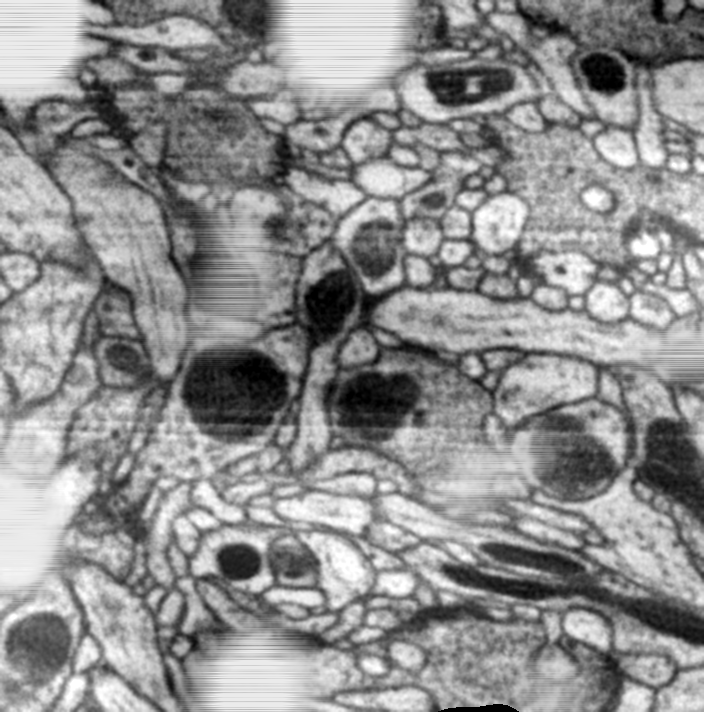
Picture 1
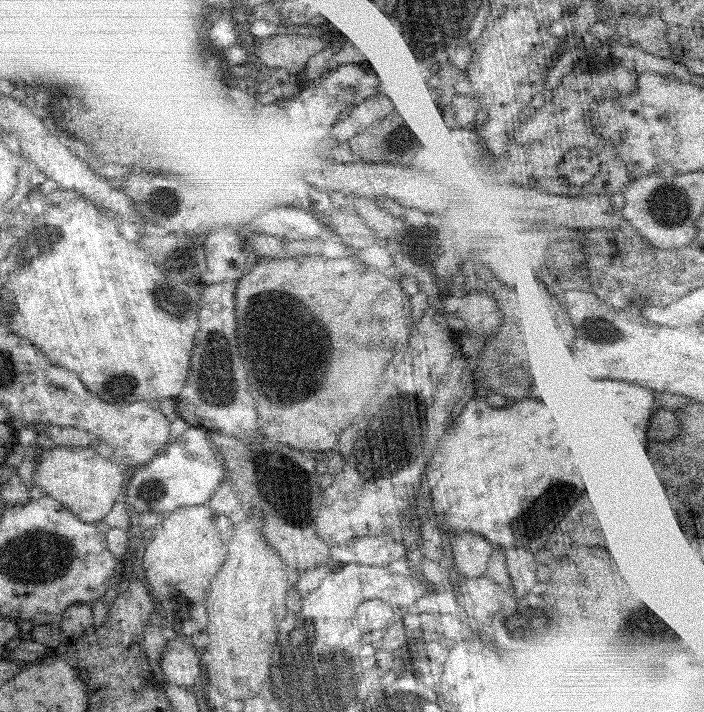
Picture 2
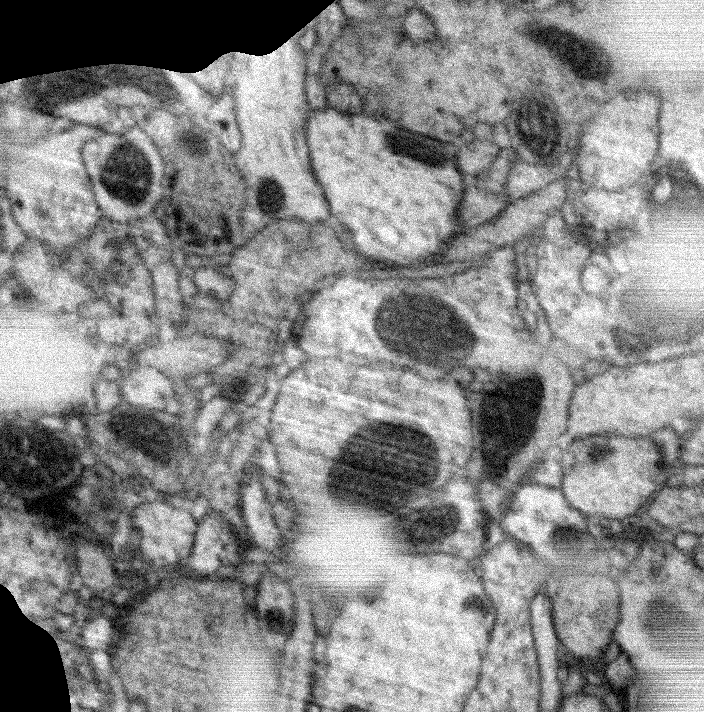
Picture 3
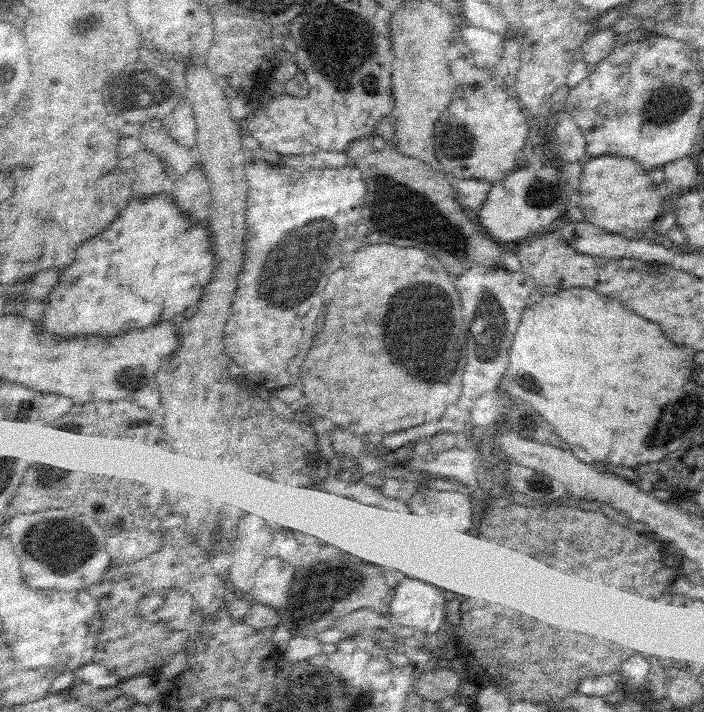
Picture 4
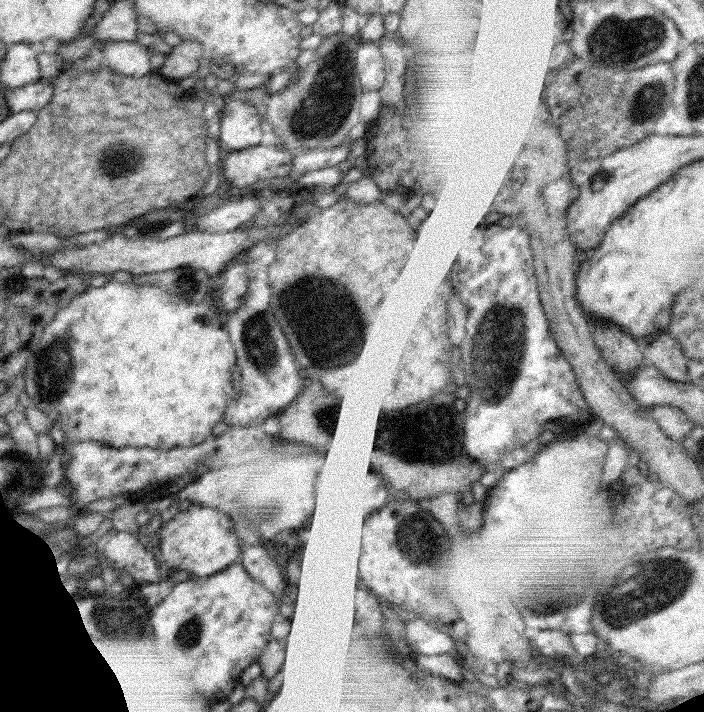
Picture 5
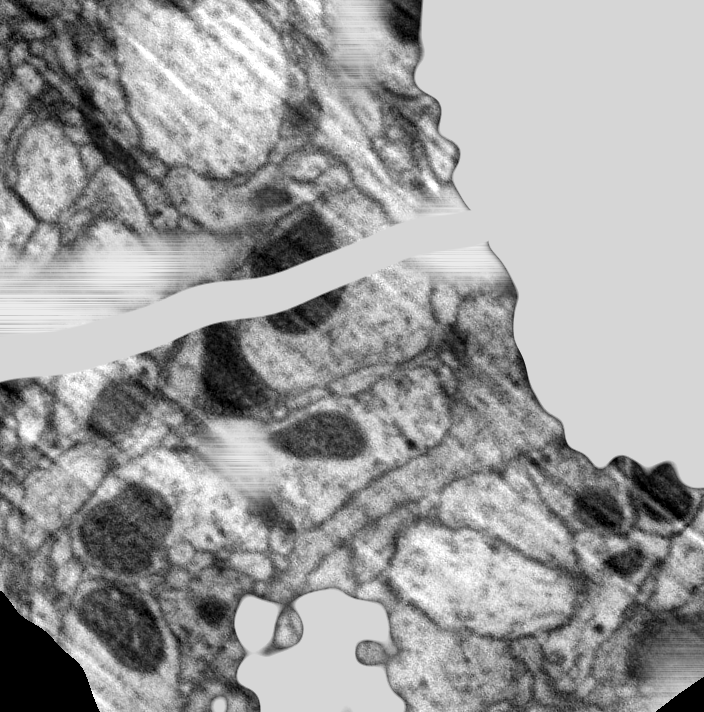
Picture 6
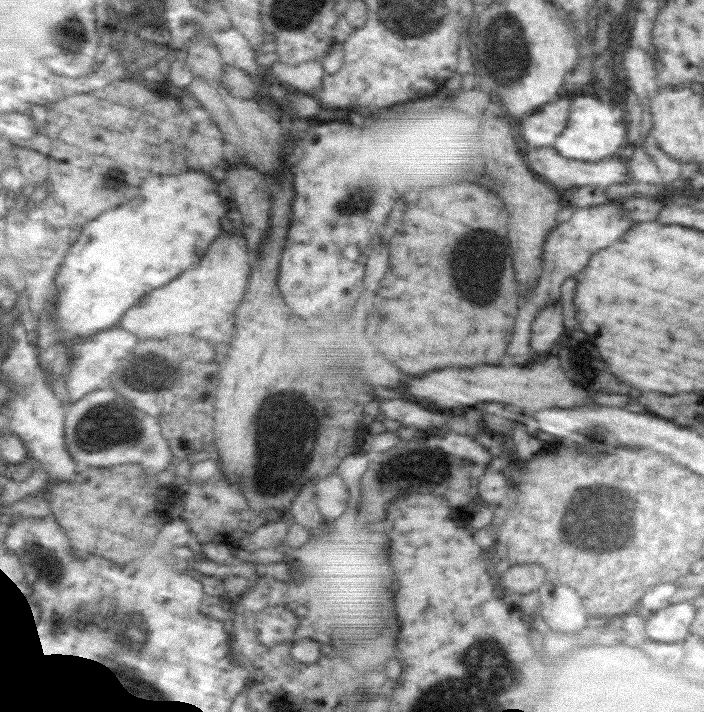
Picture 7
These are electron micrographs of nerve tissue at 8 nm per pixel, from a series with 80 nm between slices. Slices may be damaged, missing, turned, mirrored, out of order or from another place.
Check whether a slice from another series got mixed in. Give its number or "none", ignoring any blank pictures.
1

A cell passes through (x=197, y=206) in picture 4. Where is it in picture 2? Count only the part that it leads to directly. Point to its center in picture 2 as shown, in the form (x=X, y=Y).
(x=470, y=556)

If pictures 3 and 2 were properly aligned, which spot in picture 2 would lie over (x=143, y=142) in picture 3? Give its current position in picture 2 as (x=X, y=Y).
(x=689, y=235)

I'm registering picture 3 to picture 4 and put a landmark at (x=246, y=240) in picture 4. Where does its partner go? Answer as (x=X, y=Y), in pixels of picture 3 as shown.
(x=435, y=272)

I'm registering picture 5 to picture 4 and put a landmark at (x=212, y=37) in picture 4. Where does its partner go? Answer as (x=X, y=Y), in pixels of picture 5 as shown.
(x=681, y=515)

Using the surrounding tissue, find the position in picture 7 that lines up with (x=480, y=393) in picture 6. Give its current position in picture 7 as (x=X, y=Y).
(x=295, y=350)

